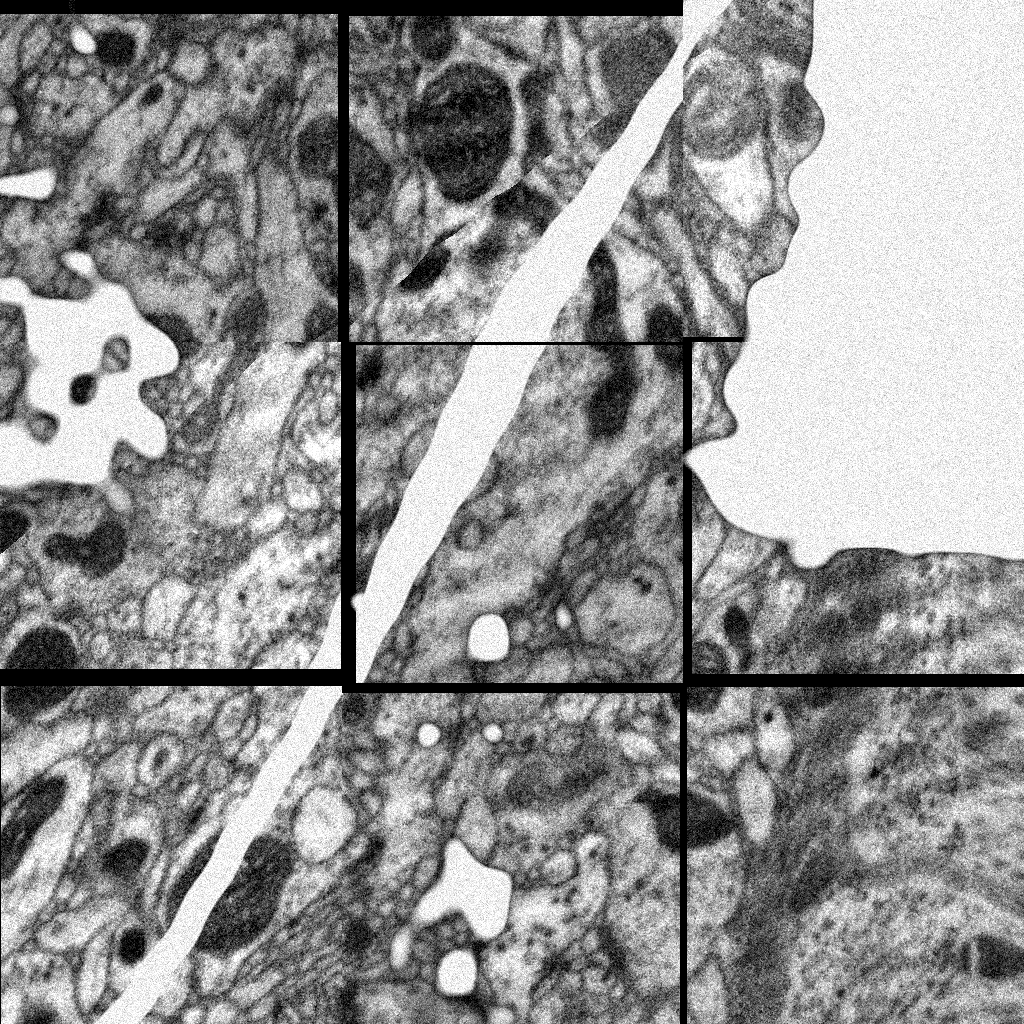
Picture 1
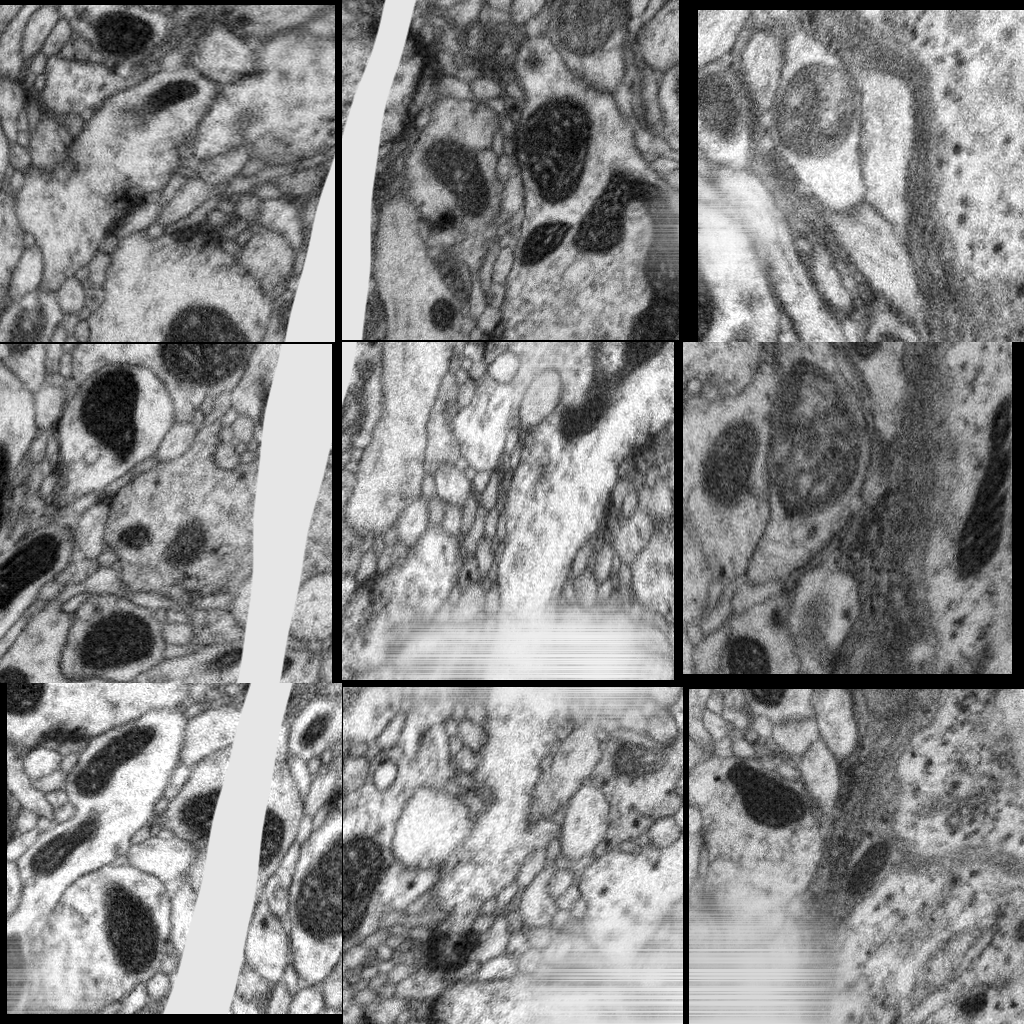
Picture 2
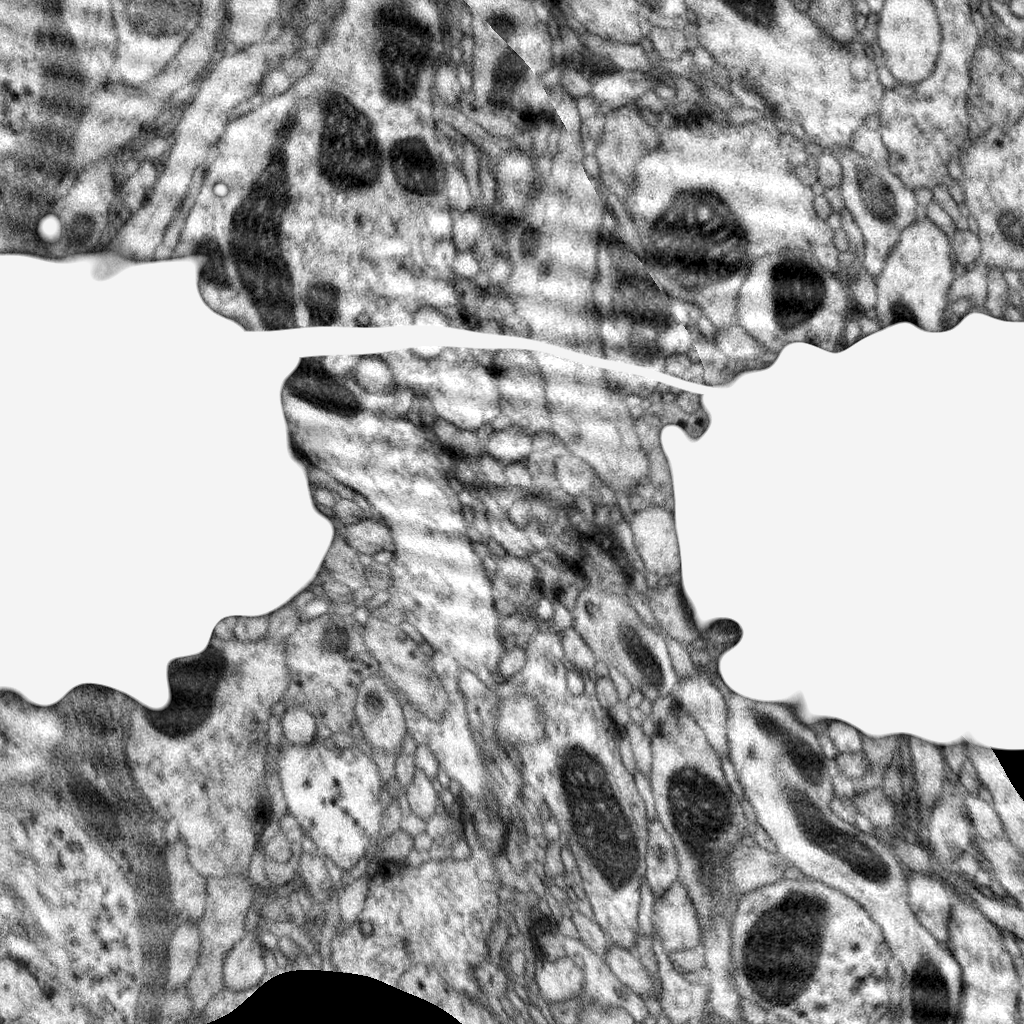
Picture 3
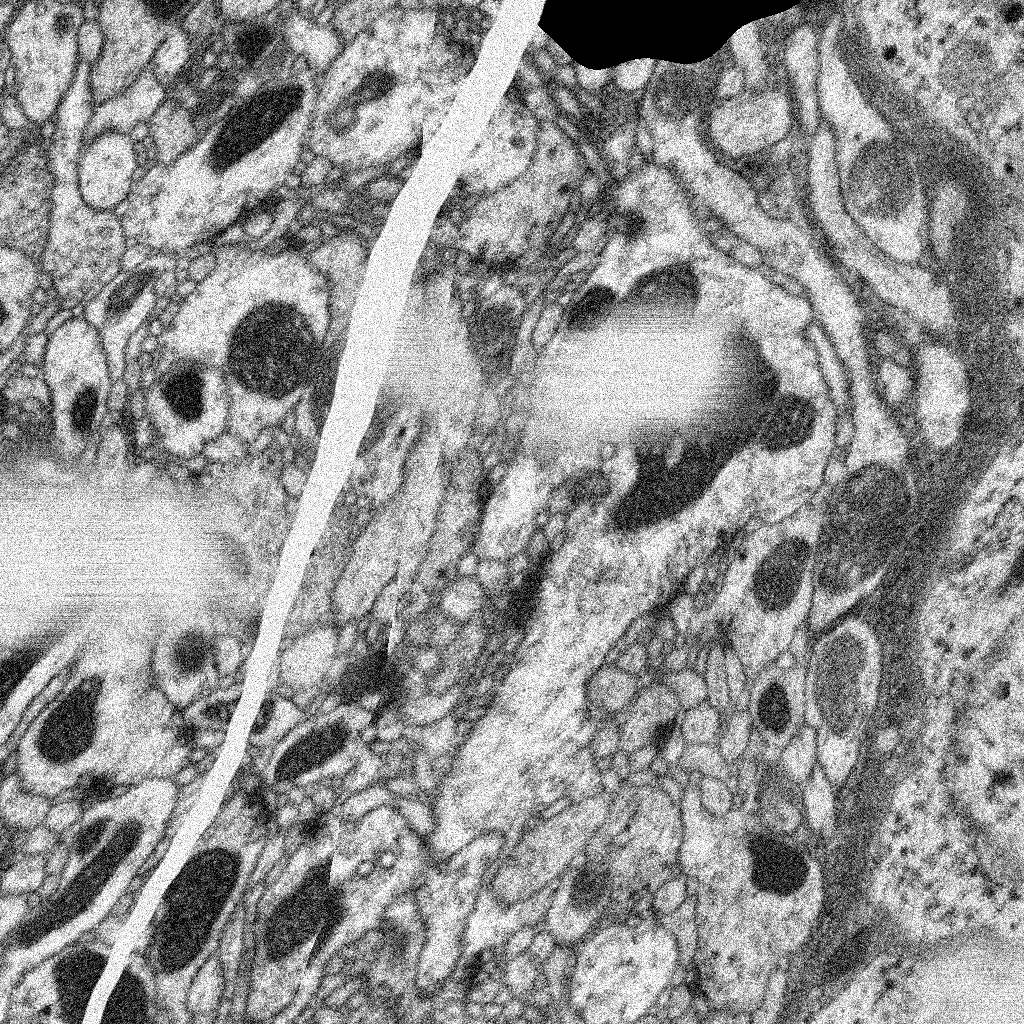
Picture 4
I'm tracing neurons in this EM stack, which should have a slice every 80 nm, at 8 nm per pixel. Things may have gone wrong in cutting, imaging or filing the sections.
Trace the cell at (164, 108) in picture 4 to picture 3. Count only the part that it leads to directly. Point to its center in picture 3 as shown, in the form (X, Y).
(833, 10)

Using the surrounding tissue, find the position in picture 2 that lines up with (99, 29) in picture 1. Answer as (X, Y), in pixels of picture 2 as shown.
(114, 14)

